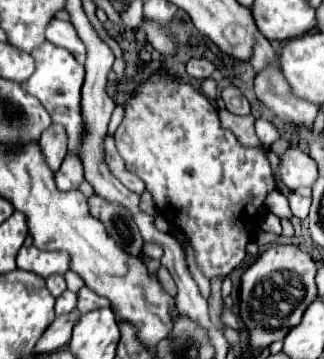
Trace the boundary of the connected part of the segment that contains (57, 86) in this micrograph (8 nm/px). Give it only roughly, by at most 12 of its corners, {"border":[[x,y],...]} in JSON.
{"border":[[51,42],[31,52],[25,82],[55,124],[69,152],[85,138],[81,76],[85,70]]}

